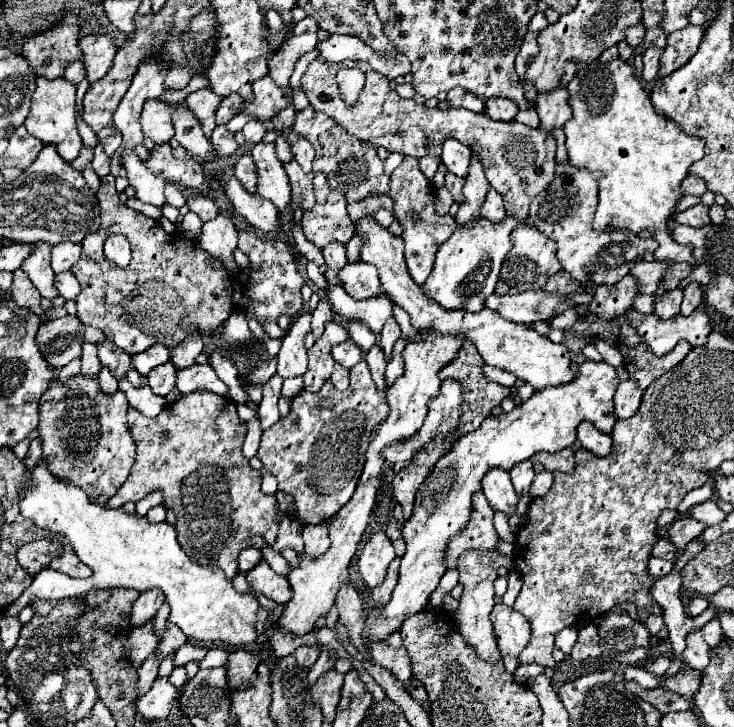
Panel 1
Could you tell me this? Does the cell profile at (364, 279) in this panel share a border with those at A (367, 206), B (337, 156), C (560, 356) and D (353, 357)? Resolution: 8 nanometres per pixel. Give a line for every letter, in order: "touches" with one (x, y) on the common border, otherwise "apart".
A: apart
B: apart
C: touches (376, 271)
D: apart

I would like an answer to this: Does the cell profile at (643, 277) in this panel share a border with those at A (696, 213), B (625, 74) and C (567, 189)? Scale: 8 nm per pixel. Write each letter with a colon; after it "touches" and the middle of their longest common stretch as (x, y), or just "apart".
A: apart
B: touches (663, 261)
C: touches (631, 265)

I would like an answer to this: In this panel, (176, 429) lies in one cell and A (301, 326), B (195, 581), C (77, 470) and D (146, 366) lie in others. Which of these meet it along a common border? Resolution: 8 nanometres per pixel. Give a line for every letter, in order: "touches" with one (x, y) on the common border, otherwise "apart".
A: apart
B: touches (194, 559)
C: touches (134, 456)
D: apart

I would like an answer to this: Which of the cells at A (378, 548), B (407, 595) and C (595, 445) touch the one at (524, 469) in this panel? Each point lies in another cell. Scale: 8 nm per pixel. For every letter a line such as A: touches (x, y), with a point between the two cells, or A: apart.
A: apart
B: touches (519, 463)
C: apart

